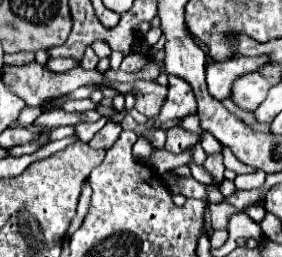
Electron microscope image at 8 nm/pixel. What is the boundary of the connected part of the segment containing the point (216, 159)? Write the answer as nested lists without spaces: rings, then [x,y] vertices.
[[[216,153],[216,155],[208,155],[206,161],[204,161],[204,169],[212,175],[214,179],[214,185],[220,185],[222,183],[222,175],[224,175],[224,165],[222,165],[222,153]]]

